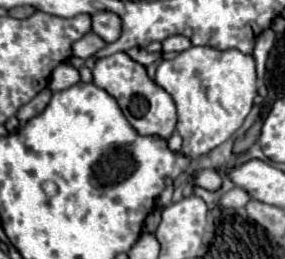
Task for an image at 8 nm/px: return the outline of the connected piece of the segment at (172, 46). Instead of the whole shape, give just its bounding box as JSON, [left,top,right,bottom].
[162,36,192,52]

